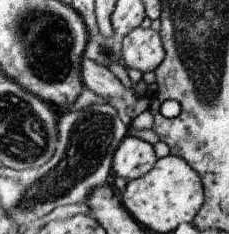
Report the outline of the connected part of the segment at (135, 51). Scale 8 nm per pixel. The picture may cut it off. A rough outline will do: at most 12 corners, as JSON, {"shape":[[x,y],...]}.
{"shape":[[136,28],[123,41],[124,62],[156,71],[165,51],[158,32]]}

